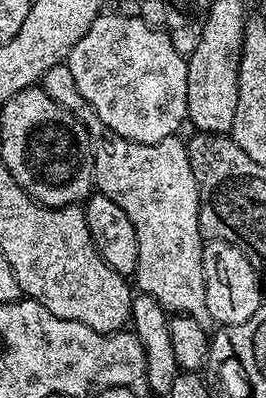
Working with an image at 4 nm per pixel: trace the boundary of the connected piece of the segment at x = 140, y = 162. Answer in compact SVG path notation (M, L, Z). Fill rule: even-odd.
M98 119L88 120L86 126L87 132L93 138L94 188L109 199L113 199L113 203L117 203L117 207L121 207L121 211L129 215L129 223L133 223L133 231L137 231L137 267L133 274L133 281L136 281L134 284L138 292L156 297L168 314L192 317L206 322L209 316L203 274L205 238L199 226L197 179L193 179L193 171L189 167L186 144L178 136L166 137L157 143L137 143L117 136L116 133L105 128Z

